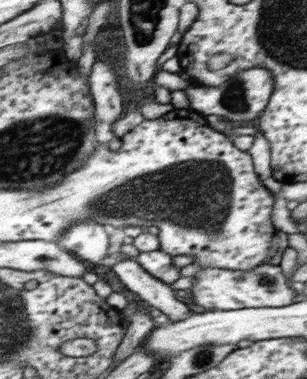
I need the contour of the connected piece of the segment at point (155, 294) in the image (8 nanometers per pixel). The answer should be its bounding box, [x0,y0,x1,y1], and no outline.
[110,255,192,323]

